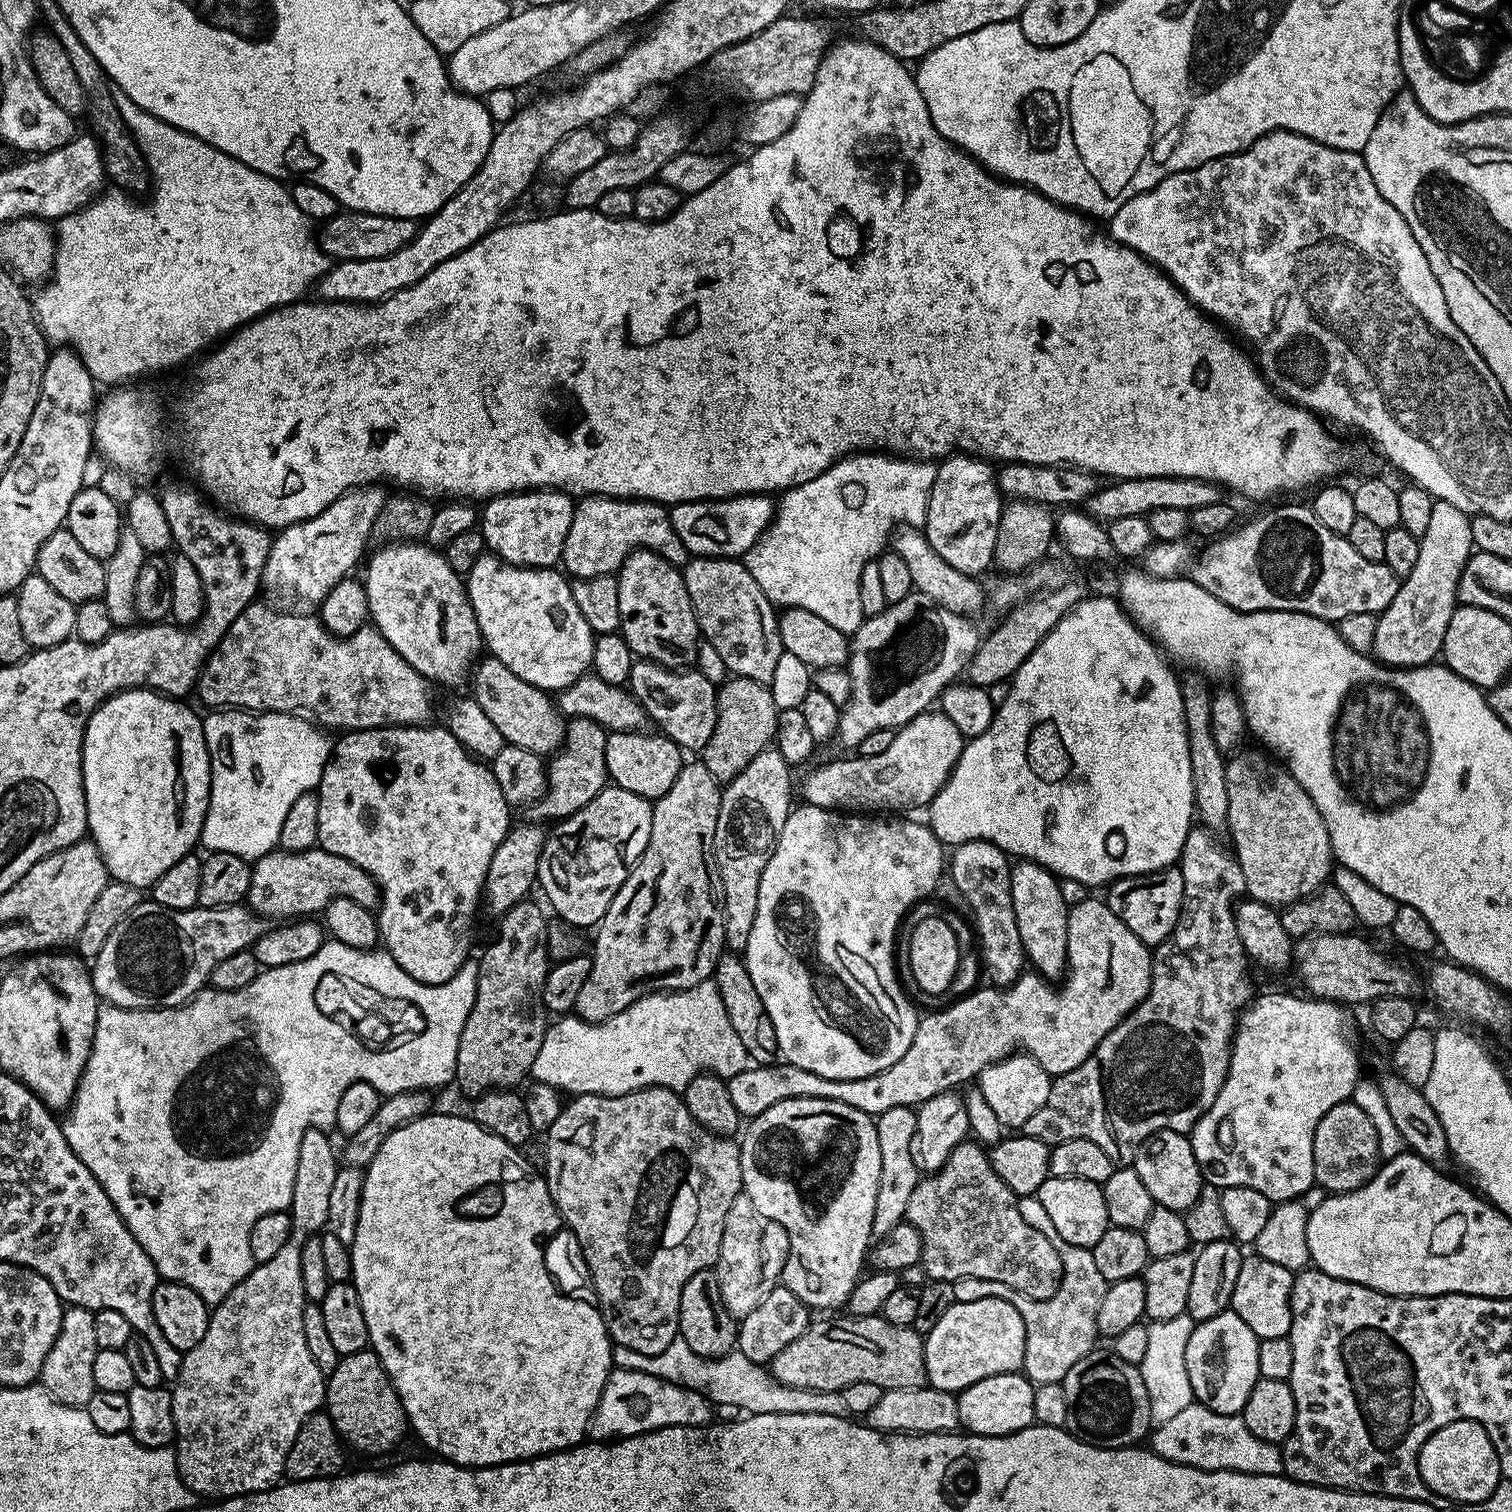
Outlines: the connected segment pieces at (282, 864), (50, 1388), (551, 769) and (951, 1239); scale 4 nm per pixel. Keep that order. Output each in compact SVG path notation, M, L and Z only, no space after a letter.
M319 846L307 848L305 852L270 851L255 861L251 869L246 904L260 918L308 918L323 913L324 907L338 898L350 898L358 906L370 909L375 909L380 902L380 890L366 870Z
M65 1307L62 1326L54 1346L50 1346L50 1354L46 1354L46 1362L42 1362L39 1383L43 1384L54 1400L69 1404L75 1408L83 1408L96 1393L94 1386L94 1354L98 1346L94 1318L96 1313L88 1308Z
M575 716L567 721L564 729L564 743L556 749L546 764L546 787L539 800L531 805L531 819L559 822L573 816L582 806L594 802L604 788L609 787L606 770L606 742L609 733L598 722L590 718Z
M965 1142L958 1145L939 1172L921 1179L914 1194L910 1194L906 1220L922 1234L922 1265L932 1280L955 1282L962 1278L978 1278L1002 1282L1035 1300L1048 1300L1059 1290L1060 1281L1064 1279L1060 1248L1052 1245L1053 1237L1034 1230L1034 1226L1022 1218L1016 1193L1007 1188L1002 1178L998 1178L989 1153L979 1143Z

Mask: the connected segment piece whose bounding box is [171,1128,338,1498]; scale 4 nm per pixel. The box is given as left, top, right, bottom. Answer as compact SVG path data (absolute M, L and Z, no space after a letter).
M308 1128L306 1134L302 1134L302 1146L298 1146L298 1170L294 1170L294 1194L292 1195L292 1234L289 1236L286 1246L274 1254L266 1262L256 1264L246 1279L238 1282L234 1290L225 1300L220 1301L211 1309L206 1334L198 1346L194 1346L189 1352L183 1353L180 1361L180 1375L174 1381L172 1393L172 1409L174 1410L174 1426L176 1427L176 1439L174 1451L176 1465L180 1471L180 1477L184 1485L190 1491L195 1492L200 1498L227 1498L229 1496L248 1496L251 1492L265 1492L275 1488L285 1479L284 1467L286 1466L286 1454L290 1454L290 1446L294 1446L294 1438L298 1438L298 1430L302 1430L302 1422L310 1418L315 1412L321 1411L326 1400L326 1373L318 1370L318 1362L310 1354L306 1346L306 1330L302 1330L302 1314L304 1313L304 1291L302 1290L302 1248L310 1238L325 1231L330 1210L330 1193L334 1187L334 1178L338 1167L338 1148L332 1145L329 1133L320 1128Z

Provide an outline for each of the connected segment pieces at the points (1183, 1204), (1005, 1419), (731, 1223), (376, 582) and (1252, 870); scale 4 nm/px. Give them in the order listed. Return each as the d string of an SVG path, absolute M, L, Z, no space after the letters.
M1174 1130L1153 1132L1150 1138L1146 1138L1136 1151L1134 1167L1146 1190L1150 1190L1153 1205L1169 1208L1181 1214L1187 1212L1190 1206L1194 1206L1201 1188L1206 1183L1200 1175L1198 1158L1194 1158L1191 1139L1185 1133Z
M1019 1371L994 1374L990 1378L982 1378L982 1382L974 1382L958 1393L958 1418L973 1436L1009 1436L1023 1428L1032 1427L1036 1420L1035 1393L1032 1381Z
M746 1195L734 1198L722 1226L722 1242L714 1265L716 1281L722 1294L722 1302L733 1318L742 1318L762 1302L766 1291L764 1284L764 1256L760 1253L760 1243L764 1240L765 1221L754 1210L754 1202Z
M392 542L389 548L380 548L368 560L368 577L362 583L368 595L368 614L377 632L414 666L425 680L440 684L456 684L473 671L474 665L481 659L484 640L480 637L478 618L474 618L472 603L461 573L456 572L446 562L446 558L437 549L420 542Z
M1248 751L1233 755L1226 763L1230 797L1226 832L1232 835L1231 847L1242 866L1247 895L1273 906L1296 904L1323 888L1333 871L1330 834L1318 806L1287 768L1263 751Z

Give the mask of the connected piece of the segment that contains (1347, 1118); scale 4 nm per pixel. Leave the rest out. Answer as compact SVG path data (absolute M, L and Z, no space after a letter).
M1345 1102L1326 1110L1318 1130L1314 1130L1314 1174L1319 1187L1329 1188L1332 1194L1354 1192L1363 1188L1378 1171L1381 1159L1378 1134L1374 1122L1357 1104Z

